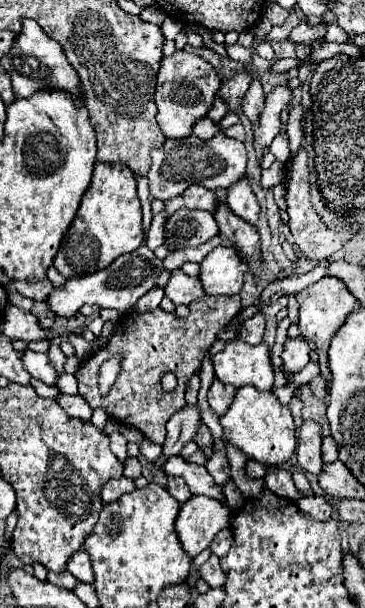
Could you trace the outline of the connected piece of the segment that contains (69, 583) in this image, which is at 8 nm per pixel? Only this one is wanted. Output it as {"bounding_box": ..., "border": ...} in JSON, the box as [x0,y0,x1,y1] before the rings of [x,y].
{"bounding_box":[48,570,78,590],"border":[[[66,570],[66,572],[48,572],[48,580],[60,588],[66,588],[66,590],[74,590],[78,580]]]}

